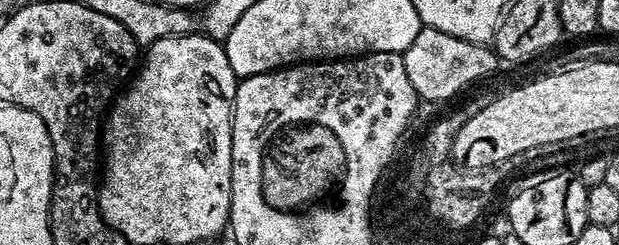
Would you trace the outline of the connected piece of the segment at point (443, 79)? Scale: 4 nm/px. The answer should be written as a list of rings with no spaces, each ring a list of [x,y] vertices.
[[[421,27],[418,38],[402,53],[406,62],[406,74],[417,97],[424,100],[448,100],[456,96],[467,84],[488,76],[498,65],[498,57],[488,44],[466,42],[454,38],[454,34],[442,34],[442,30]]]

